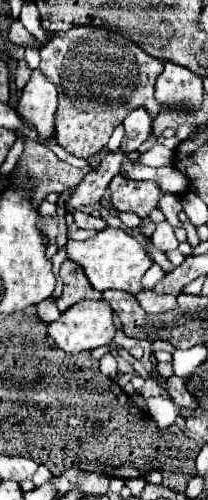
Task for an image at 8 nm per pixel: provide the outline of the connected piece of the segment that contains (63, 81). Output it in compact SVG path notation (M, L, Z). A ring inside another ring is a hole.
M75 26L67 32L57 32L41 48L39 70L57 86L59 106L55 112L55 140L67 152L91 158L103 150L113 130L123 118L137 108L145 108L151 116L151 126L159 114L155 100L155 80L163 72L163 62L145 54L137 44L117 32Z

